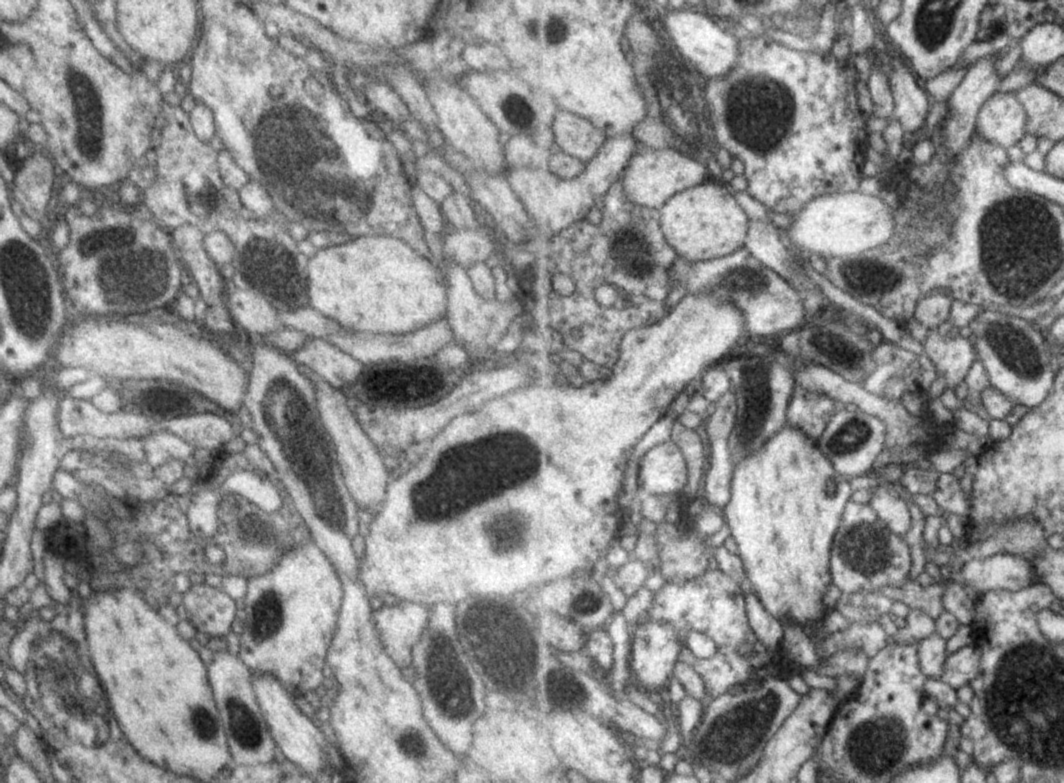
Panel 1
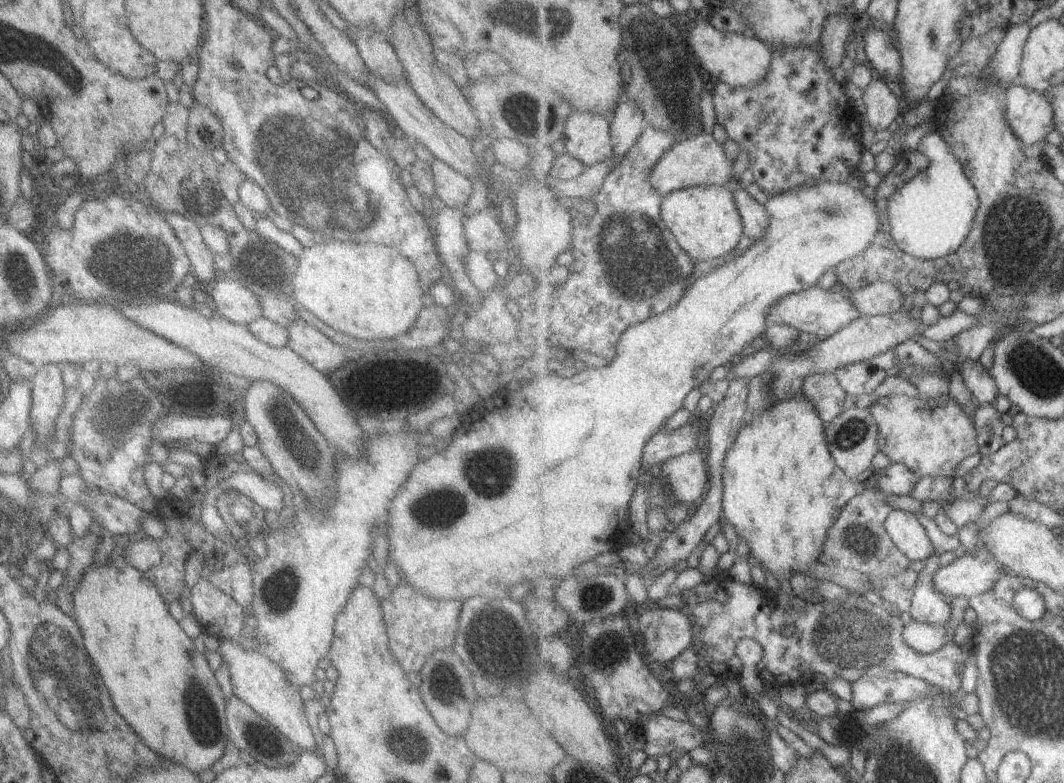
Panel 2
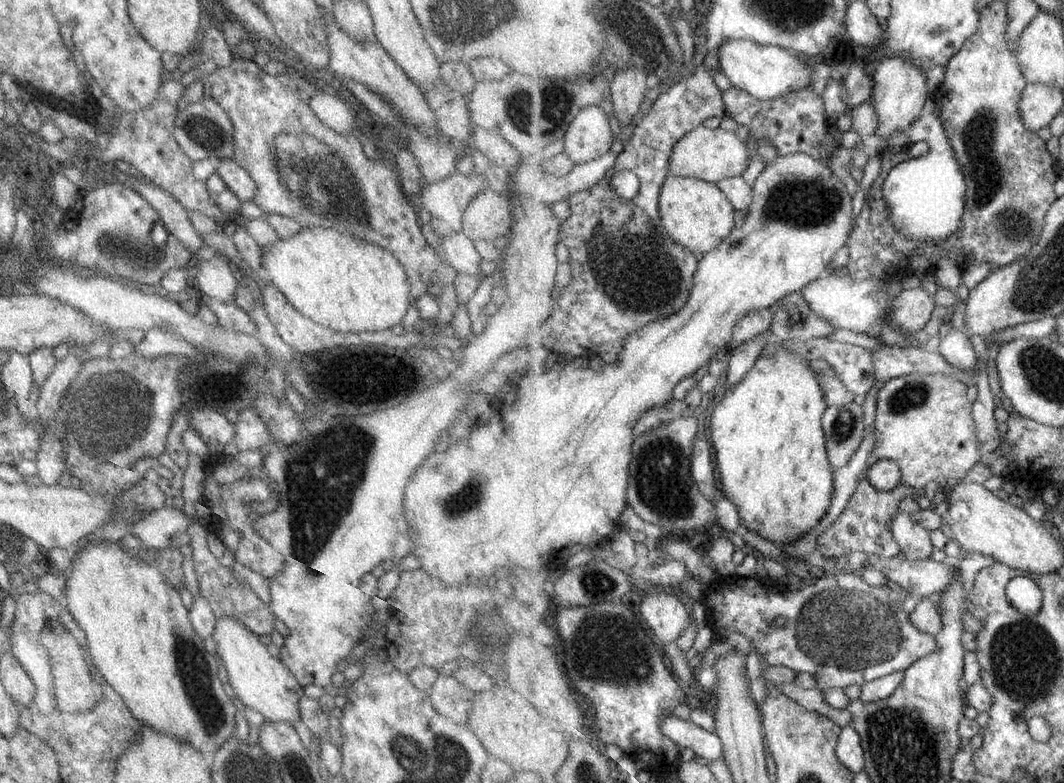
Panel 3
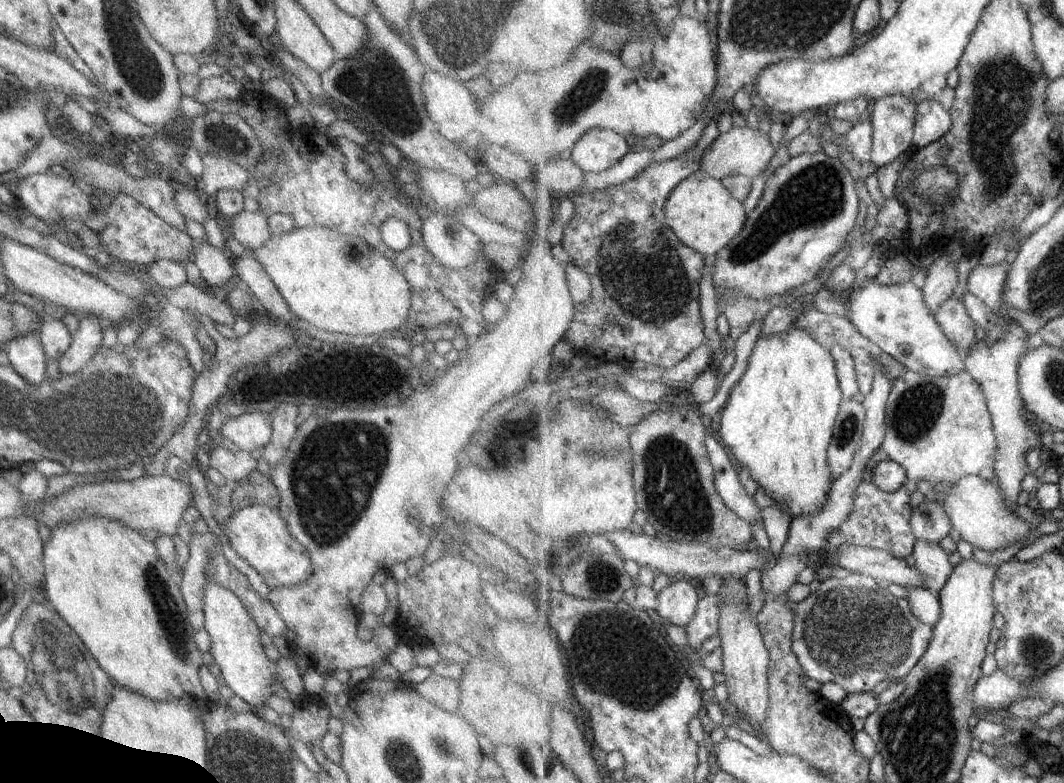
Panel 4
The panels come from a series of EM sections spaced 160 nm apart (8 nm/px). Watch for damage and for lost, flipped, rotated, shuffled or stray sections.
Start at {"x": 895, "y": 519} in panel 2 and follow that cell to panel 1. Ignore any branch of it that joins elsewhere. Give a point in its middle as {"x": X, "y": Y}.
{"x": 888, "y": 505}

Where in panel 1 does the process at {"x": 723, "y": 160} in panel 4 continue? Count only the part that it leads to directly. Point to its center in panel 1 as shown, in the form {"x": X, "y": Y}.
{"x": 651, "y": 178}

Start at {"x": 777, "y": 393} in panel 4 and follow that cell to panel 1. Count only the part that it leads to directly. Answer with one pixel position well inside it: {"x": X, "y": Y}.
{"x": 785, "y": 522}

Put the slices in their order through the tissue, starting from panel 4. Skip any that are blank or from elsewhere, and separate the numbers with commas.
4, 3, 2, 1

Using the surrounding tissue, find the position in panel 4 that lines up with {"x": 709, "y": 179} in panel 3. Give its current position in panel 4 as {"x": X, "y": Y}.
{"x": 716, "y": 183}

